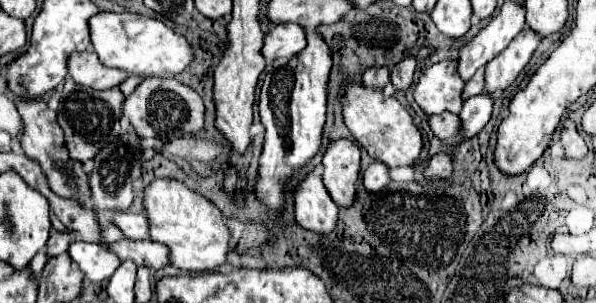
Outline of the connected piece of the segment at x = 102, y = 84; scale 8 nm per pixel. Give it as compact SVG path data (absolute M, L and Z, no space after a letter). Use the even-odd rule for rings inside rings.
M75 51L67 59L69 75L87 87L95 89L111 89L115 85L121 85L127 79L127 73L121 69L111 69L101 65L101 61L95 57L95 51Z

